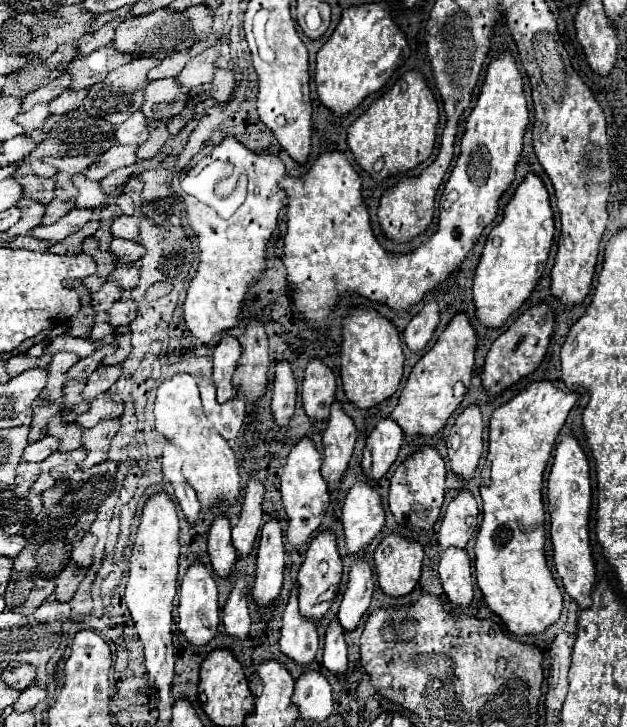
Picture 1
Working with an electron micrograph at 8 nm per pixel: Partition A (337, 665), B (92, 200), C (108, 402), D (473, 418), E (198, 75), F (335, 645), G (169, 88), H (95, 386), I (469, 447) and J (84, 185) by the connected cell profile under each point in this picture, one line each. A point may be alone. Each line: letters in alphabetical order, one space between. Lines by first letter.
A F
B J
C
D I
E
G
H

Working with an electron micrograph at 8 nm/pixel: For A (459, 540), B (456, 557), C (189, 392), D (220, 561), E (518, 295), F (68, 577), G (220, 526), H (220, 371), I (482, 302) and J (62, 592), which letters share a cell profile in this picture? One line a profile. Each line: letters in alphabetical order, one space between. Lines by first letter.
A
B
C
D G
E I
F J
H

